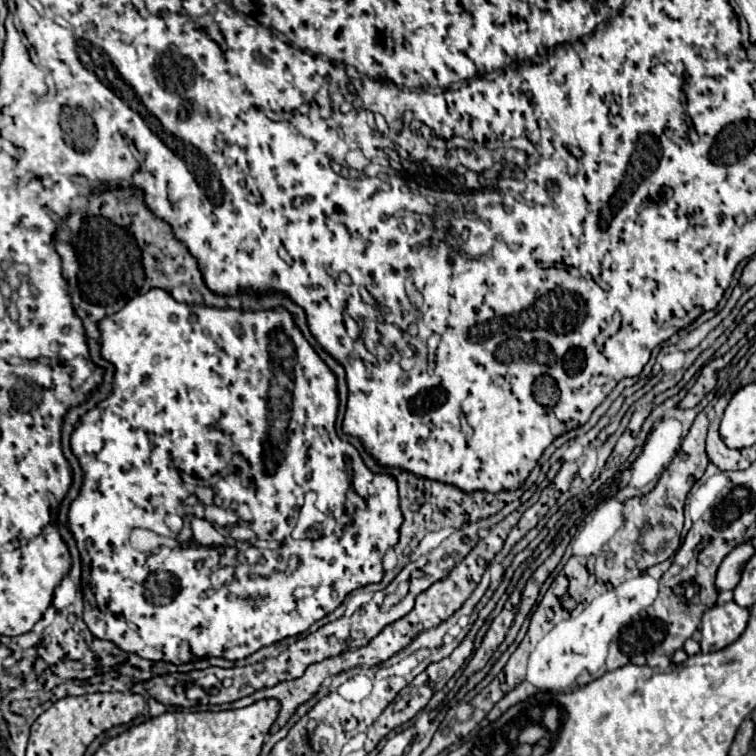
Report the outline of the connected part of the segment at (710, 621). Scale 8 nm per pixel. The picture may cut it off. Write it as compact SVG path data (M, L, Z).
M735 602L713 606L703 614L701 622L701 652L715 652L735 642L749 620L749 610Z

